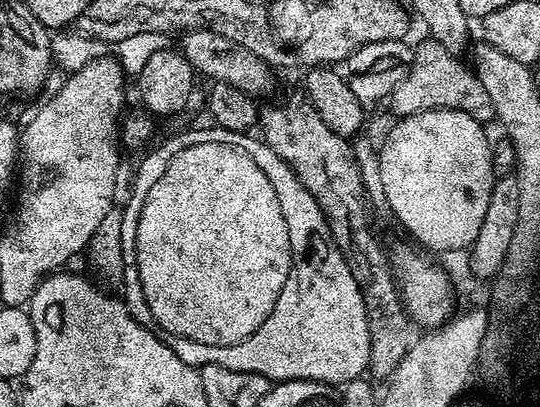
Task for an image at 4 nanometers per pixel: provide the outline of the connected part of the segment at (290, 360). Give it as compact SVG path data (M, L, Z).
M207 124L198 134L199 141L210 144L230 144L250 156L262 172L266 172L266 180L274 184L274 192L278 196L278 208L282 208L282 220L286 220L286 232L290 236L290 252L292 263L286 276L286 284L282 284L282 292L278 292L278 304L274 304L274 312L266 316L262 328L258 328L246 340L229 346L211 346L198 344L194 340L169 337L169 348L185 364L194 367L221 366L234 372L254 372L258 376L266 376L273 383L277 382L323 382L339 384L346 380L361 377L368 367L369 332L366 320L366 308L362 304L361 292L356 281L349 274L349 268L341 256L340 249L335 246L330 236L330 228L326 224L326 216L318 208L318 202L306 188L292 169L259 137L239 130L227 130L215 124Z

